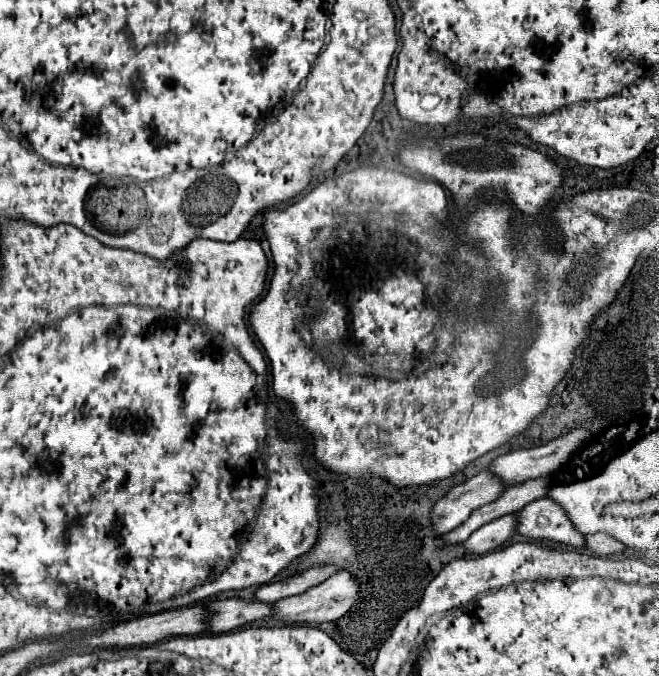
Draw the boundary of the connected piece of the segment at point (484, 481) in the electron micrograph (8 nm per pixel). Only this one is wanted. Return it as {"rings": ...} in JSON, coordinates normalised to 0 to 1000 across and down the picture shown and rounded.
{"rings":[[[728,698],[704,716],[686,722],[671,740],[662,743],[656,754],[659,787],[677,790],[695,781],[719,754],[741,743],[750,743],[765,725],[768,713],[747,698]]]}

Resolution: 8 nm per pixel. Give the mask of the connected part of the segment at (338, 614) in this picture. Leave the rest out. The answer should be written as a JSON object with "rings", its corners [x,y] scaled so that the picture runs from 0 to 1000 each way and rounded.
{"rings":[[[516,843],[504,855],[498,855],[495,861],[483,864],[483,870],[470,870],[461,879],[422,888],[416,893],[419,896],[419,914],[425,914],[431,920],[476,920],[476,923],[504,920],[504,917],[519,914],[537,896],[537,891],[543,888],[543,879],[546,879],[543,858],[531,846]]]}

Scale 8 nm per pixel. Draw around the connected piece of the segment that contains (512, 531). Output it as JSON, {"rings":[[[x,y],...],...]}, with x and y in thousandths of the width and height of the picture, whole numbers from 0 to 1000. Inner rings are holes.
{"rings":[[[771,760],[762,763],[756,769],[747,769],[741,775],[734,775],[731,781],[725,781],[707,802],[707,814],[713,814],[716,820],[737,820],[744,814],[759,811],[768,799],[774,799],[777,793],[786,790],[786,778],[783,778],[783,763]]]}

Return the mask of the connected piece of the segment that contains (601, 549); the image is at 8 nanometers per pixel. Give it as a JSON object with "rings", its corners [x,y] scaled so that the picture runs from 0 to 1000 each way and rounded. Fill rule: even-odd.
{"rings":[[[920,787],[889,793],[889,811],[907,822],[938,822],[938,820],[947,820],[950,814],[950,808],[941,799],[926,796]]]}

